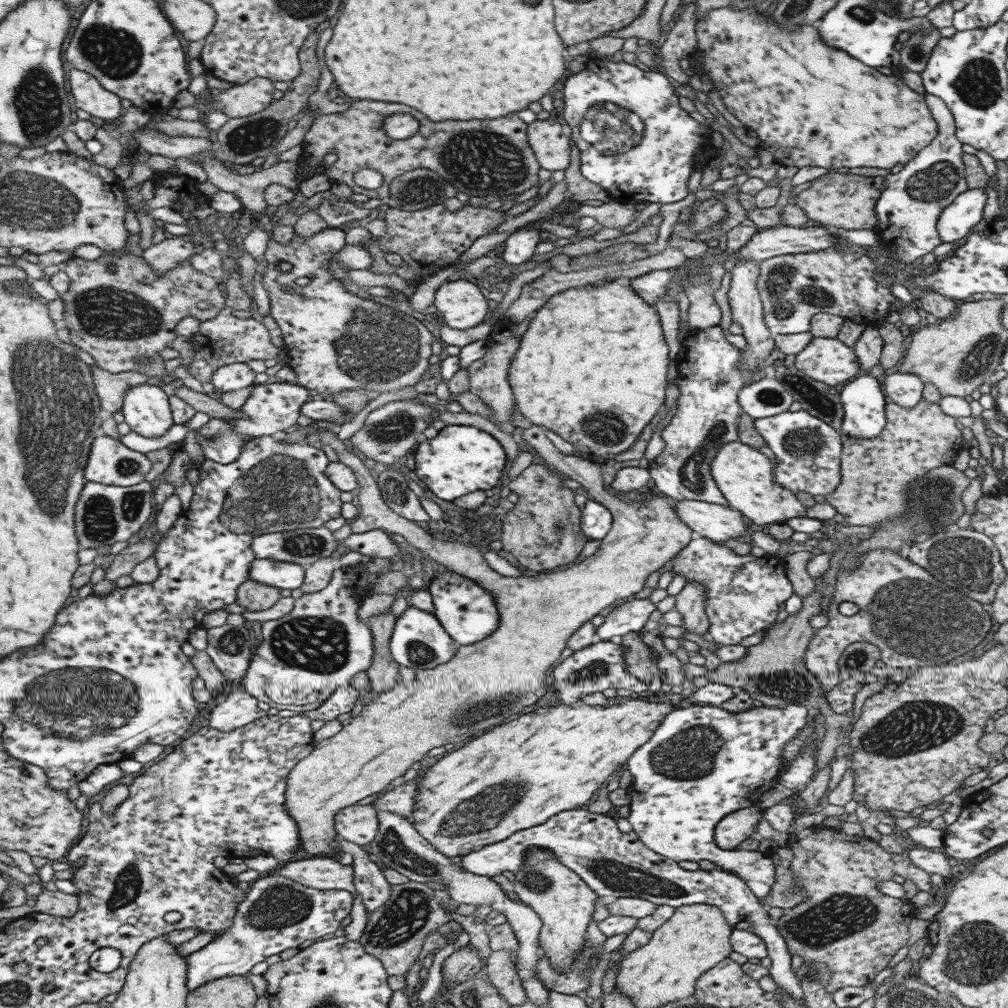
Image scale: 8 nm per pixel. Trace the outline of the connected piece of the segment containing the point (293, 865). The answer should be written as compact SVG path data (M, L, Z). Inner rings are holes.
M336 857L296 858L289 860L275 874L309 888L322 891L349 891L352 898L357 895L352 881L352 865L340 864Z

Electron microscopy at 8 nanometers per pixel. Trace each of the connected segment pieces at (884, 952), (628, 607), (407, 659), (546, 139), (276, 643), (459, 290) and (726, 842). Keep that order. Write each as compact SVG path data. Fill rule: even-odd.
M829 827L802 829L790 838L787 847L792 851L788 869L794 876L794 884L806 894L798 905L785 909L774 925L787 947L787 953L799 956L802 963L824 964L830 972L825 985L825 990L829 993L845 986L865 986L871 983L875 975L891 960L891 956L897 950L907 947L910 940L907 924L915 916L915 909L909 900L885 896L878 891L876 884L882 880L891 880L893 874L898 874L913 881L919 891L934 893L929 873L911 864L906 847L903 848L903 853L889 853L864 835L851 836Z
M628 598L616 603L614 608L604 617L604 621L595 629L601 641L611 641L629 632L648 632L649 613L655 610L649 599Z
M409 606L399 617L394 619L394 627L388 640L388 649L397 665L406 666L415 672L433 669L452 660L458 650L458 645L450 639L450 636L430 612Z
M535 119L526 124L526 141L534 152L540 168L564 170L569 162L569 136L560 119Z
M361 563L347 568L341 568L337 565L325 588L318 590L317 592L303 593L299 598L294 600L293 608L281 618L259 622L259 624L255 626L255 642L252 658L250 659L245 675L243 675L243 679L240 681L241 690L246 694L249 694L253 699L259 700L259 702L265 702L265 696L267 696L267 700L271 700L271 702L275 702L275 704L281 704L281 706L289 706L289 704L291 704L291 706L303 706L301 711L307 712L319 708L337 688L349 686L353 675L361 671L365 672L367 668L369 668L369 665L371 665L371 660L373 660L372 654L374 648L372 647L370 630L368 629L367 622L363 623L363 621L358 621L356 612L359 608L361 599L371 594L367 584L371 584L372 586L373 579L380 574L381 572L367 572L364 570L363 564Z
M468 278L447 280L437 287L432 302L449 329L465 330L477 326L487 314L485 285Z
M756 805L726 815L713 829L715 844L723 850L735 850L740 842L755 836L755 826L761 818L762 811Z

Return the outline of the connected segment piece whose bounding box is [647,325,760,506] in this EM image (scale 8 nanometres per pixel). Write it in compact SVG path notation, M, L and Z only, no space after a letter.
M718 325L690 331L684 336L675 362L679 396L674 414L660 432L664 447L648 464L650 480L661 494L674 500L698 500L728 506L715 486L709 466L722 444L738 440L736 424L742 410L737 393L760 373L740 366L740 350L725 340Z

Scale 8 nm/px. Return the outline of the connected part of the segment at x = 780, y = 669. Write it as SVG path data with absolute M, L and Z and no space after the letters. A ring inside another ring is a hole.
M814 588L809 594L801 597L801 608L793 615L787 617L780 623L775 623L769 626L763 632L762 640L753 646L746 648L746 653L741 657L741 660L735 662L720 663L713 672L706 674L709 683L723 684L729 686L733 690L744 691L749 698L757 700L762 707L786 708L790 705L807 706L807 708L816 708L823 716L825 724L825 733L818 747L818 752L815 756L816 767L814 774L827 763L831 762L834 754L839 748L839 731L842 731L848 726L853 725L863 707L863 702L869 696L880 692L889 682L888 679L882 678L877 682L863 684L861 689L855 693L851 717L840 715L831 711L826 699L823 696L821 685L817 684L817 680L813 678L813 674L807 672L805 668L804 652L812 639L814 628L809 625L809 618L820 614L821 612L821 590Z

